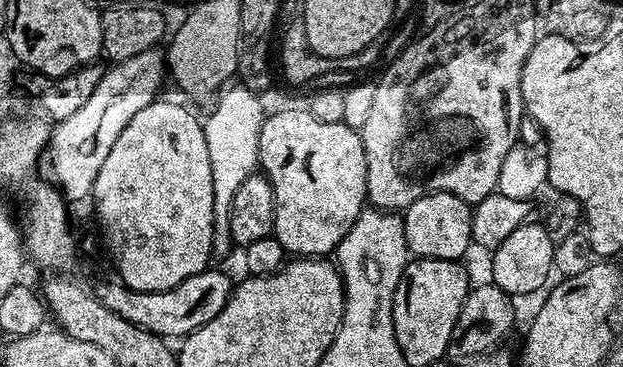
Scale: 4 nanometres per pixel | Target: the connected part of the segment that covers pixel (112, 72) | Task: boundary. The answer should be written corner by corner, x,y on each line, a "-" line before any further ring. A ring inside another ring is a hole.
155,49
136,53
124,61
107,66
102,72
100,85
92,92
92,97
84,101
83,107
76,109
72,117
64,117
53,124
50,142
44,152
44,171
51,184
57,187
67,200
82,199
94,190
96,173
104,166
104,160
116,145
116,137
144,109
144,105
159,98
162,78
165,80
168,68
161,50

